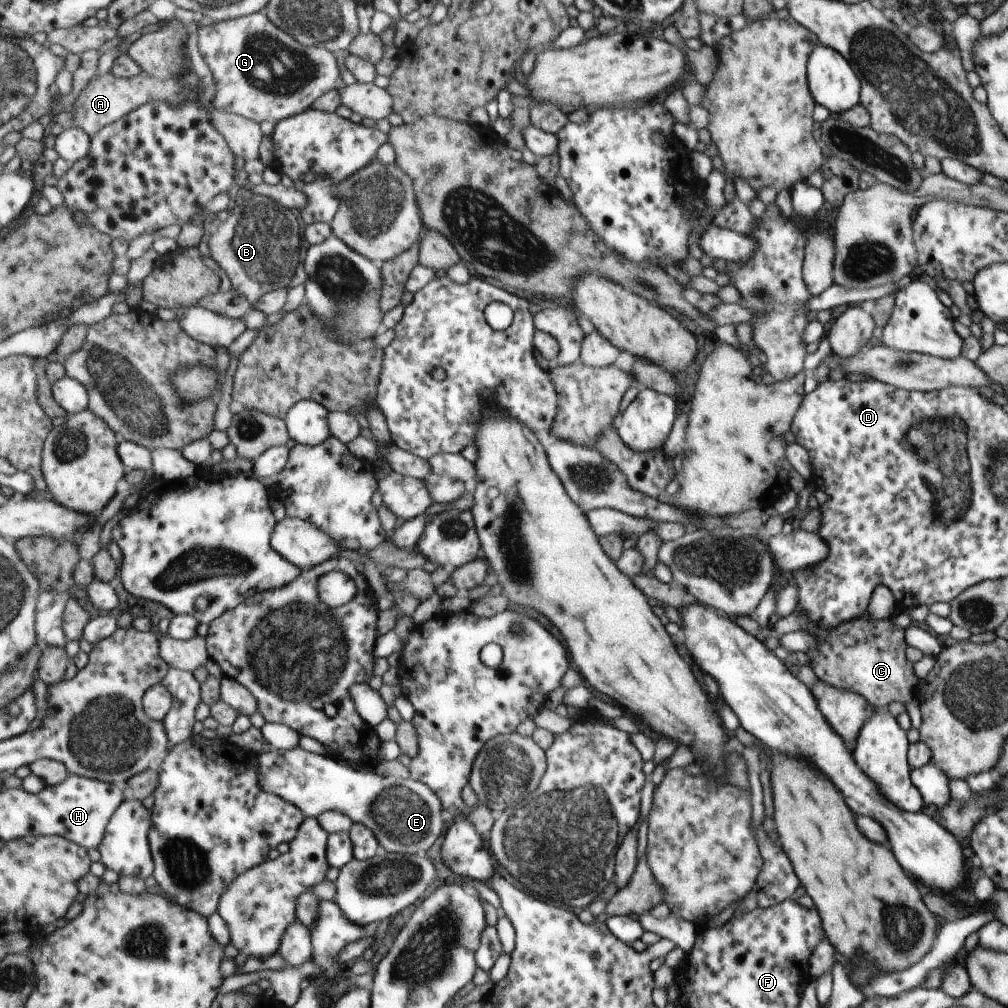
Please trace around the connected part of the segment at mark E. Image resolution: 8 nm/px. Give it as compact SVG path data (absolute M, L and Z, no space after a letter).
M298 747L257 755L258 780L267 793L274 793L298 806L306 817L319 817L328 811L340 811L353 823L365 825L382 845L386 853L423 855L425 850L437 840L441 832L439 808L442 808L435 792L425 784L408 778L402 780L391 776L377 776L372 770L354 770L345 761L335 756L319 755Z

